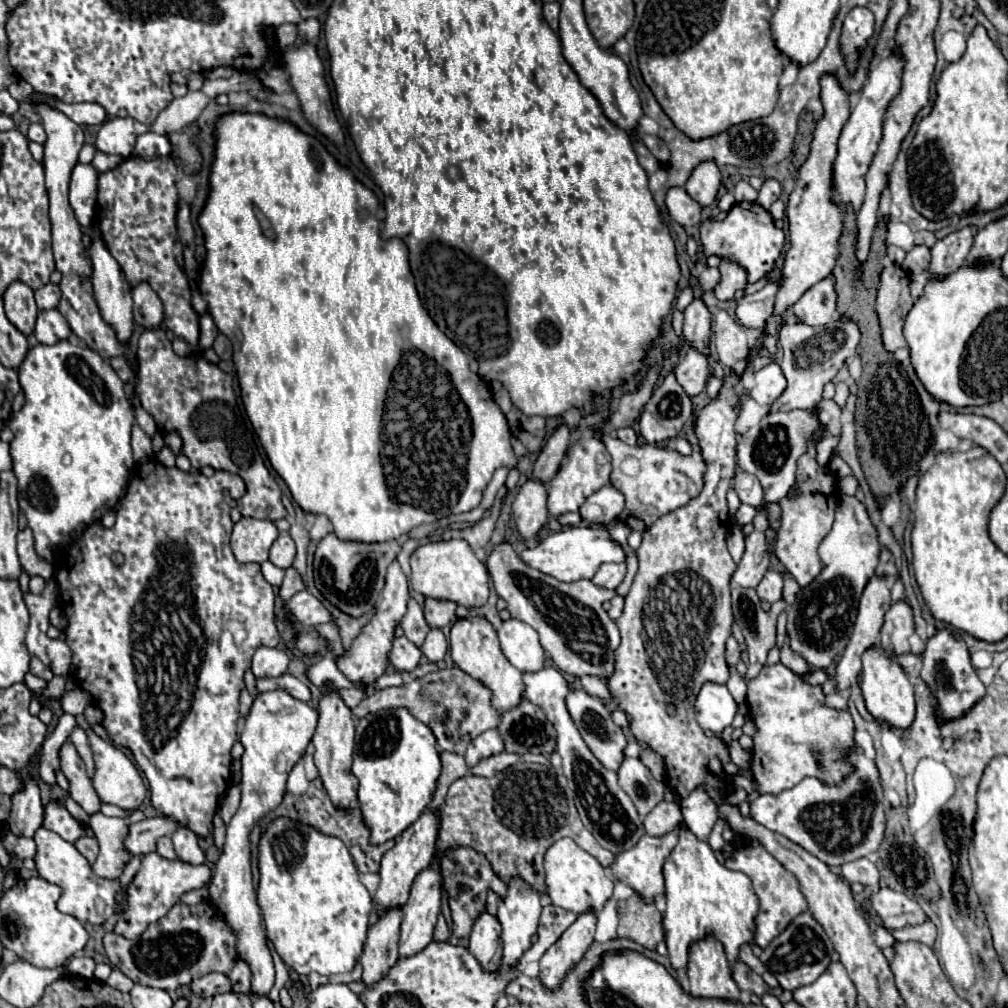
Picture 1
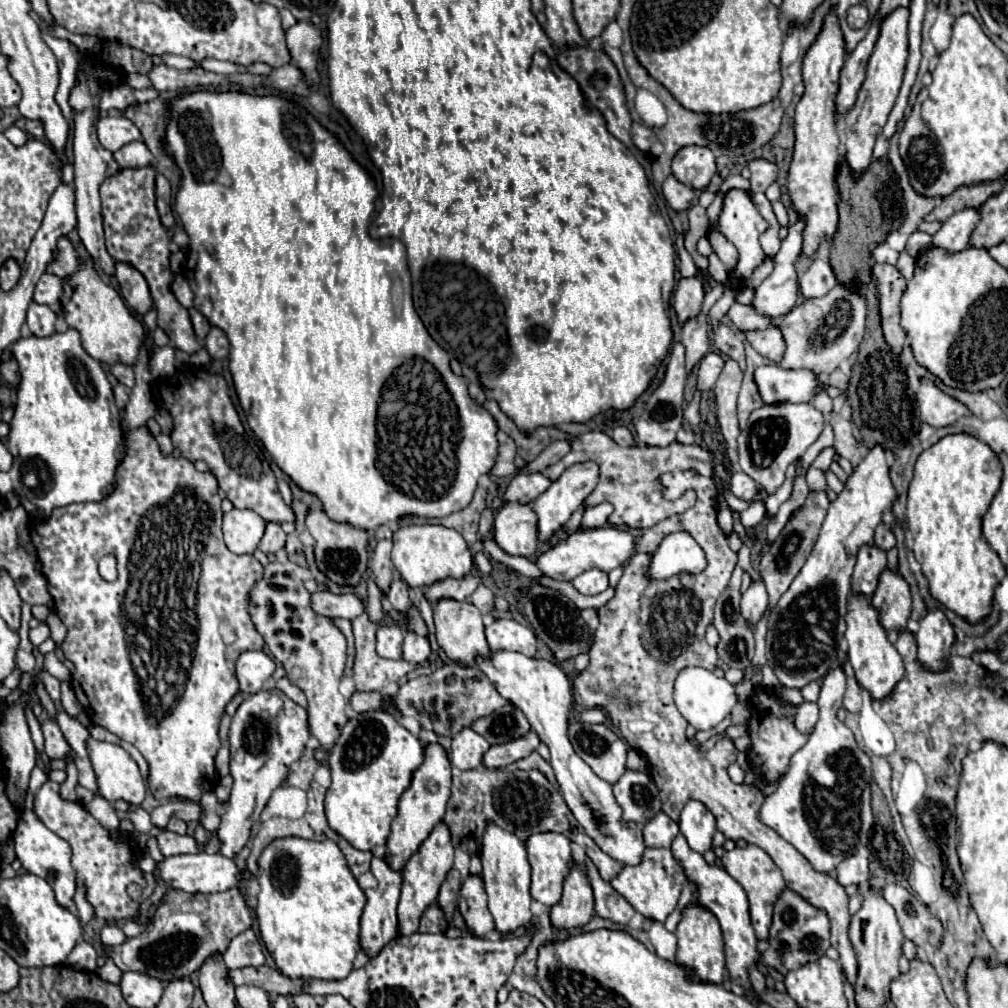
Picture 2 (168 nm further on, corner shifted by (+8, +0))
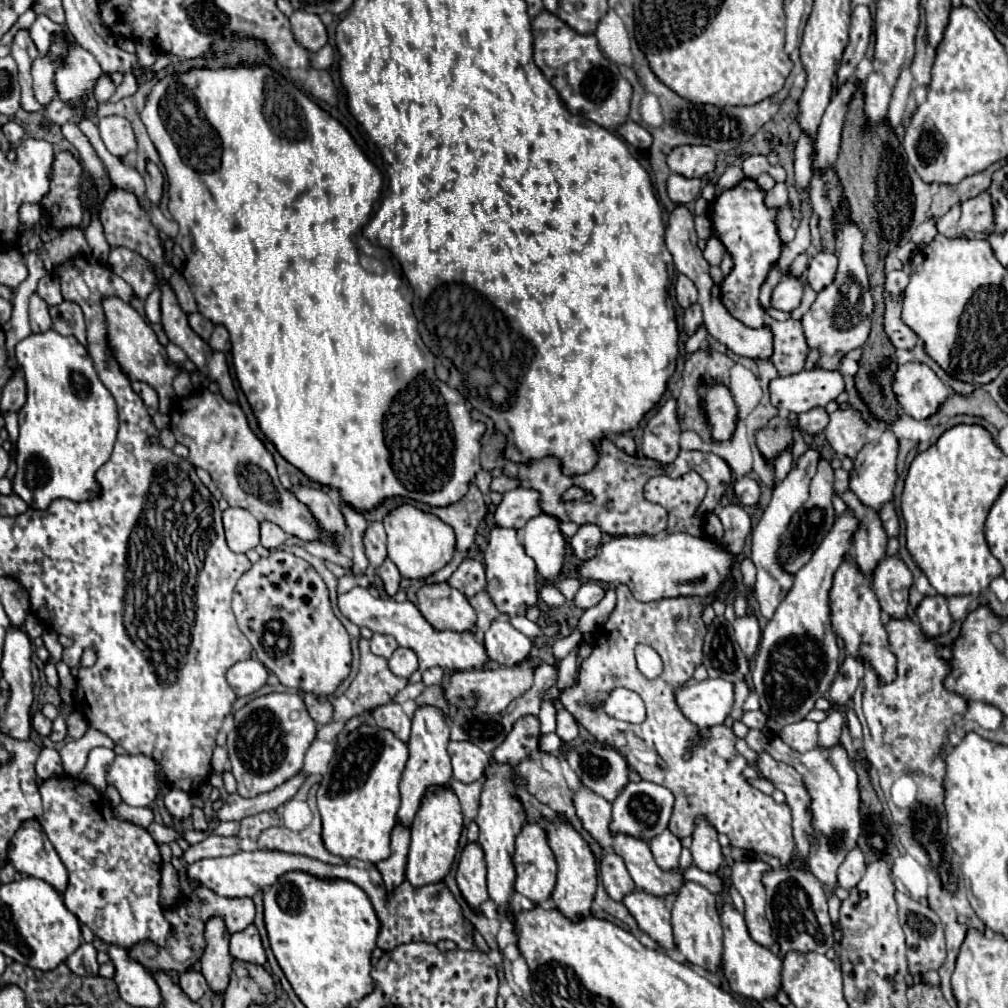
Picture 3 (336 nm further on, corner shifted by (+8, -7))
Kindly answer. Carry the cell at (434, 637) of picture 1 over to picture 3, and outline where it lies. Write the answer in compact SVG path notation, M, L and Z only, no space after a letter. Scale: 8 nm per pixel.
M399 647L391 655L391 659L387 663L389 663L389 669L397 677L405 677L407 679L413 671L417 671L417 655L411 649L405 649L405 647Z

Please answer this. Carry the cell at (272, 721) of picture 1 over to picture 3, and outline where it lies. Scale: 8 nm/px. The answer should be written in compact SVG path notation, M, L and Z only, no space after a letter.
M269 693L249 701L235 715L235 729L227 735L231 771L241 797L257 797L275 789L303 767L303 757L317 735L317 723L307 715L301 693Z

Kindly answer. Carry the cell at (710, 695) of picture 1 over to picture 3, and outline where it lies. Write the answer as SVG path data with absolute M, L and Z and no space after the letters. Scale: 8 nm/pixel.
M691 679L677 689L677 703L685 717L701 729L721 725L733 709L733 683L725 679Z

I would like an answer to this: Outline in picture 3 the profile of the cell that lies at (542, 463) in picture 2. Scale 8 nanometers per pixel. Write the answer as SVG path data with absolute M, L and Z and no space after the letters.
M501 475L501 477L495 477L493 481L491 481L491 491L499 491L499 493L505 493L505 491L511 491L511 489L515 489L519 483L515 481L515 479L511 479L511 477L507 477L507 475Z

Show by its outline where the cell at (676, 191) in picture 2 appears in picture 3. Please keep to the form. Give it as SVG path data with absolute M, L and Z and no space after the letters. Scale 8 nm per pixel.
M673 173L669 179L667 179L667 193L671 197L673 203L681 203L681 205L687 205L691 201L695 201L699 195L701 195L701 179L687 179L683 175L677 175Z

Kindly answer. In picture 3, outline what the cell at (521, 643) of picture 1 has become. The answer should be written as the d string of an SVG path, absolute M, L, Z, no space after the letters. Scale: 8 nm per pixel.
M497 617L491 623L489 631L485 633L483 645L487 647L487 657L505 667L513 667L513 665L521 663L533 647L529 637L525 637L521 631L517 631L507 621L507 617Z

